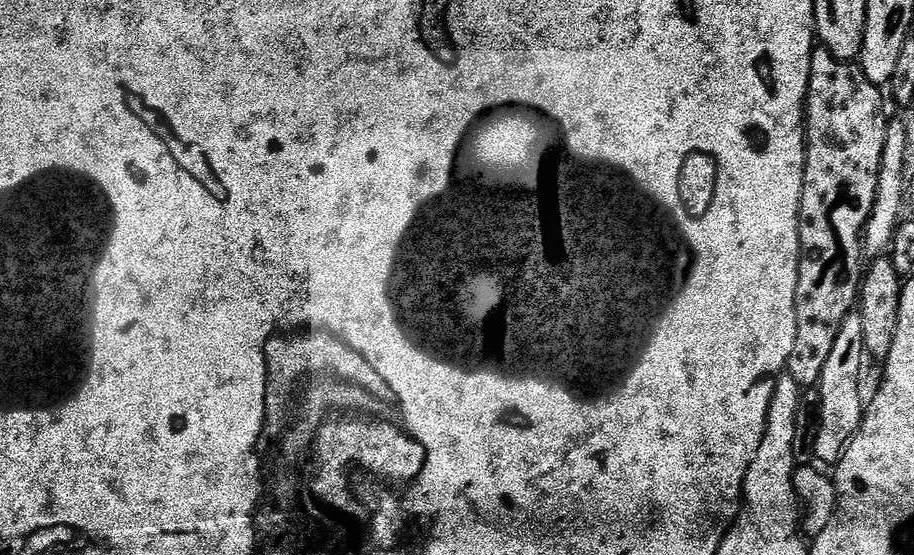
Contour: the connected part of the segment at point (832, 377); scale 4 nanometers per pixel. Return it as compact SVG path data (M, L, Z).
M859 314L847 316L840 323L838 338L834 338L834 350L830 350L830 359L822 369L822 378L818 385L820 398L820 422L816 430L815 459L821 465L835 466L840 463L848 443L856 436L866 411L865 401L860 401L860 371L864 368L866 353L862 338L862 318Z

